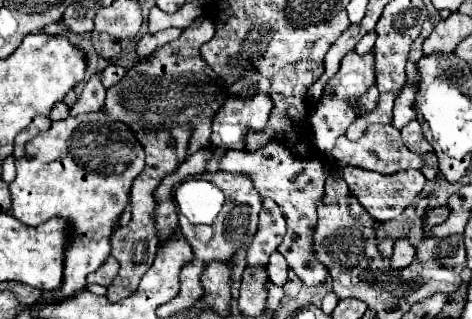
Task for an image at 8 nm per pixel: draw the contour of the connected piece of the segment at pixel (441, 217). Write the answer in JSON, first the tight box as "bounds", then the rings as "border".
{"bounds":[424,206,448,226],"border":[[[438,206],[438,208],[432,208],[432,210],[426,210],[424,214],[424,224],[430,224],[430,226],[436,226],[436,224],[442,224],[448,216],[448,206]]]}

